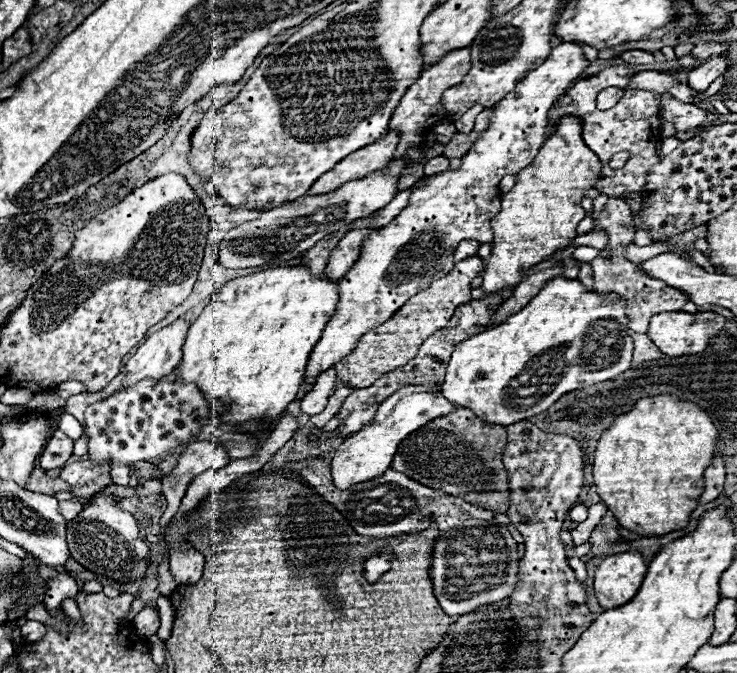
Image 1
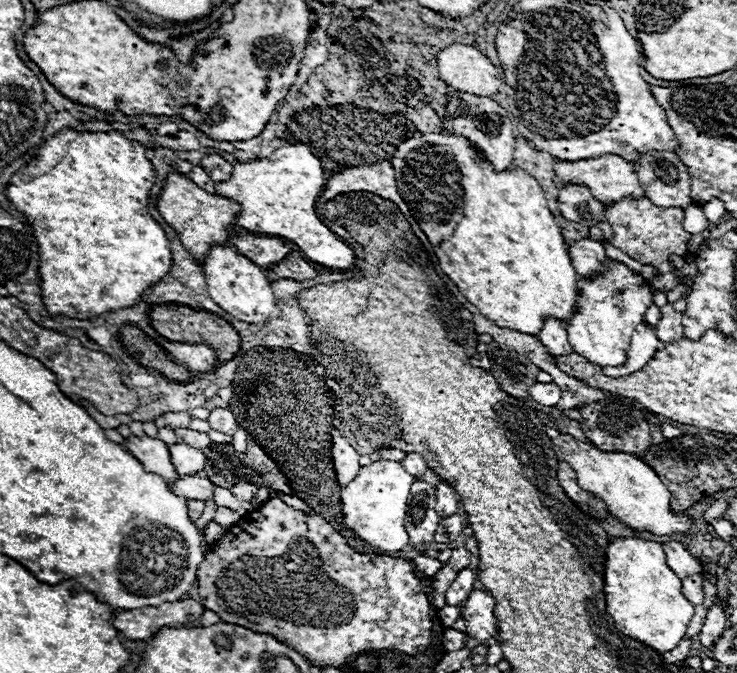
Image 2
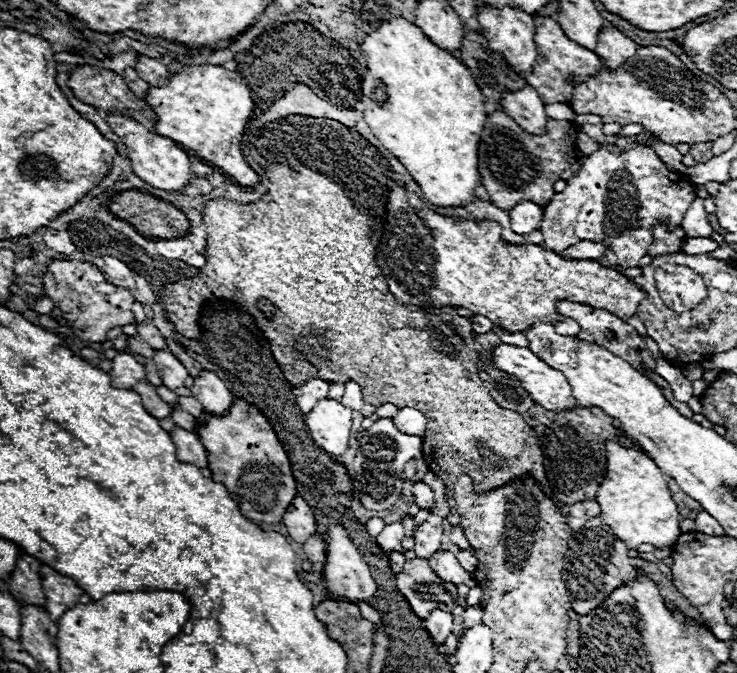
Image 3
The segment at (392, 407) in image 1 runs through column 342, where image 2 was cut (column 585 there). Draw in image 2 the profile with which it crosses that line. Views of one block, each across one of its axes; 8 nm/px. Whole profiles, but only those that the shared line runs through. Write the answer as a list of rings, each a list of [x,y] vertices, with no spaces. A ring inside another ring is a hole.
[[[560,434],[552,440],[552,444],[556,458],[568,462],[574,468],[578,486],[590,490],[592,494],[598,494],[598,498],[602,498],[602,502],[610,506],[610,512],[626,526],[632,526],[634,530],[646,530],[658,536],[684,534],[690,530],[692,520],[686,516],[678,516],[670,510],[670,492],[662,484],[660,476],[640,458],[624,452],[606,452],[590,442],[580,442],[570,434]]]

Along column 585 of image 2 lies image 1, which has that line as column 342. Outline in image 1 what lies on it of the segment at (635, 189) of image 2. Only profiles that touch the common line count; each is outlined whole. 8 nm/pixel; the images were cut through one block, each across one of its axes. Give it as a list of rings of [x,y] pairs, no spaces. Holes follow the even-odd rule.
[[[392,130],[382,140],[374,142],[370,146],[364,146],[362,150],[356,150],[354,154],[350,154],[342,162],[338,162],[338,166],[334,166],[326,174],[322,174],[322,178],[318,178],[314,182],[314,186],[310,186],[308,194],[310,196],[328,194],[354,178],[364,178],[364,174],[380,170],[394,156],[398,140],[400,140],[400,132]]]

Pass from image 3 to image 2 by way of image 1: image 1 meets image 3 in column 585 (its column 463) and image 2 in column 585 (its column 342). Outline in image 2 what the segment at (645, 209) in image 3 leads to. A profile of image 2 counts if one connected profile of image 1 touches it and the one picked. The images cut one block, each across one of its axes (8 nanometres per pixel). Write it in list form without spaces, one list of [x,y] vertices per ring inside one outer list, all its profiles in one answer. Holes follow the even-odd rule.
[[[608,260],[602,276],[578,280],[578,308],[566,324],[574,352],[586,356],[600,366],[620,366],[626,362],[626,350],[634,328],[644,320],[646,308],[652,304],[650,284],[642,274],[632,272],[626,264]]]

